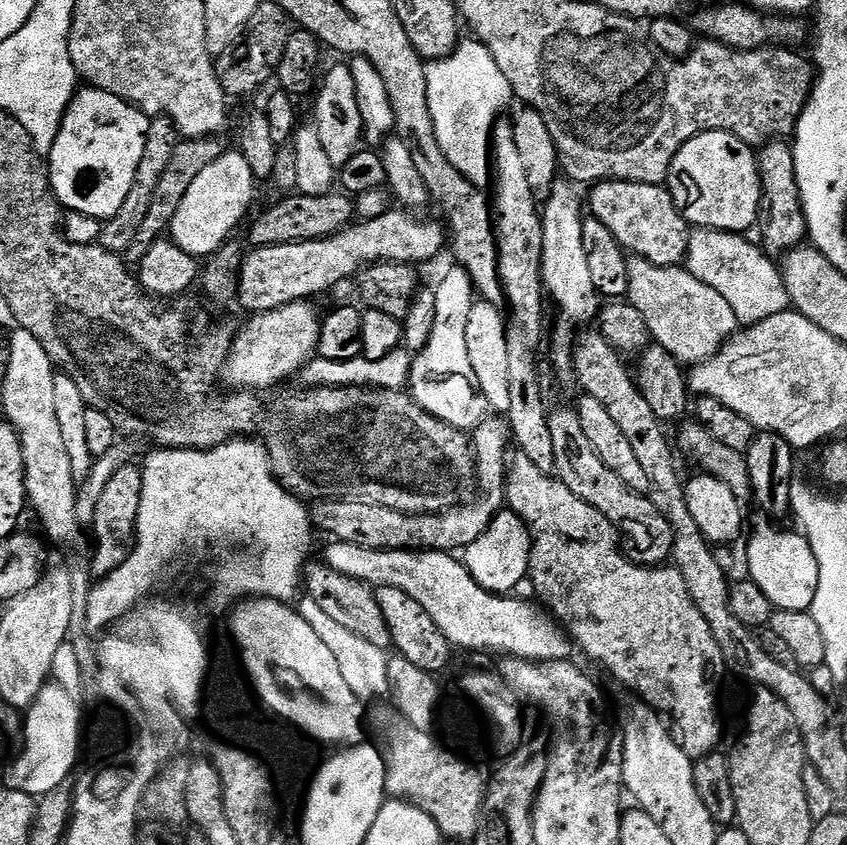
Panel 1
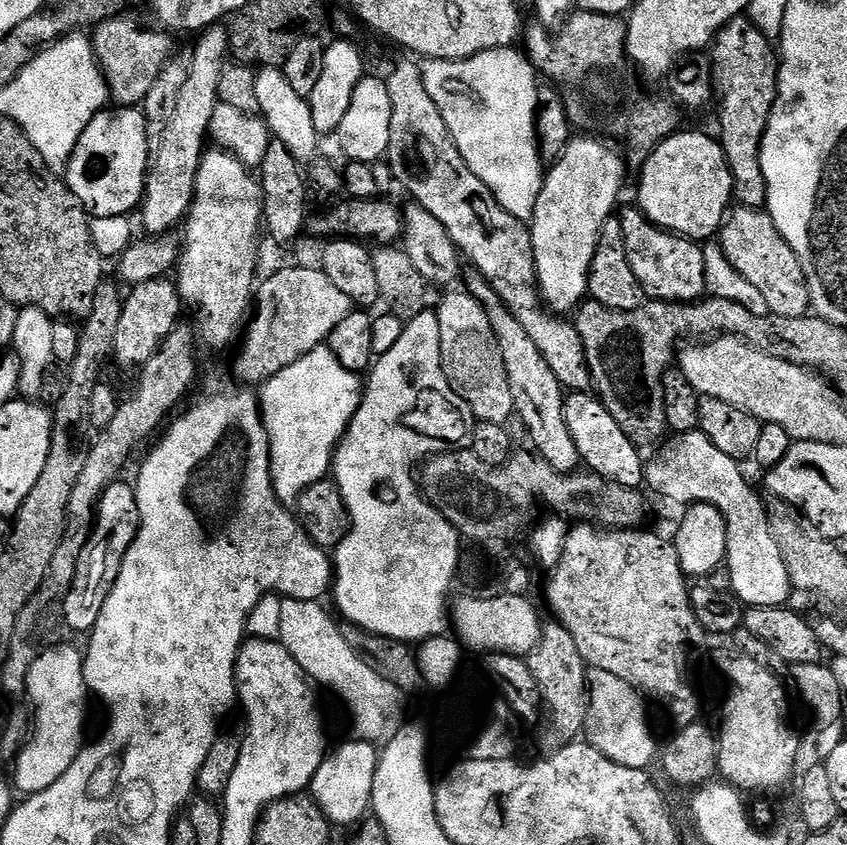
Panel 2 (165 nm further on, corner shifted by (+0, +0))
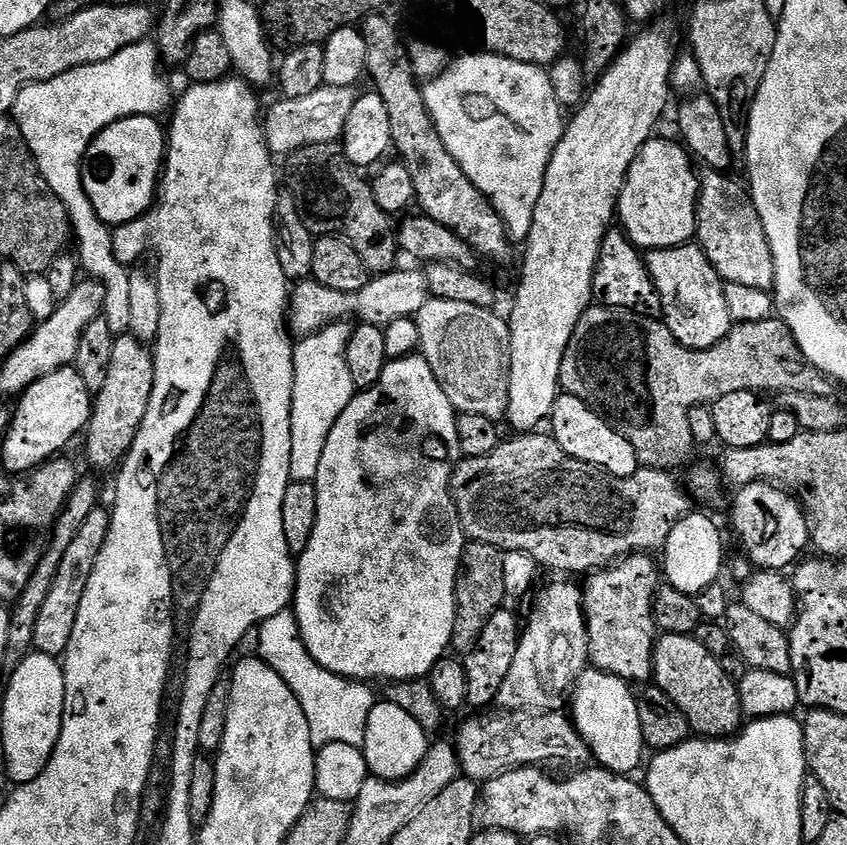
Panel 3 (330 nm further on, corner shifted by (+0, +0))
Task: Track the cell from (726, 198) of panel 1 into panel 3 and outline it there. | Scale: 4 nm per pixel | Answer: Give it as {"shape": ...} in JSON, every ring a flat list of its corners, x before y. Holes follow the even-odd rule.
{"shape":[[673,140,646,141,638,150,620,191,619,227,641,250,676,248,689,243,696,235,696,199,700,196,700,184,683,143]]}

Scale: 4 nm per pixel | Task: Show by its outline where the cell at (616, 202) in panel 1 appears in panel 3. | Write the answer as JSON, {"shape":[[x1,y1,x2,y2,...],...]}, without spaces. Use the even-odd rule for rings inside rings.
{"shape":[[689,242,676,248,653,248,647,253,648,274,660,299,660,312,664,325,684,348,706,350,734,327,730,309,724,297,724,281,710,266,699,244]]}

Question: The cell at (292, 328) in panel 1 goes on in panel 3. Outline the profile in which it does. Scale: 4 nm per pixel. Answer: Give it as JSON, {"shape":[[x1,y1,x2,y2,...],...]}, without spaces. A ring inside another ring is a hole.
{"shape":[[393,270,383,274,376,274,369,279,366,286,362,286,362,290,357,292,343,292,342,290,330,290,326,286,322,286,317,280,311,278,299,281,291,289,290,299,288,302,288,327,291,335,296,338,312,336,315,332,321,332,327,324,347,321,347,316,357,316,355,319,362,324,378,324,386,326,390,322,398,322,398,318,415,318,422,310,422,306,426,306,426,302,430,299,428,291,428,283,424,277,423,271,417,272,400,272,401,270]]}

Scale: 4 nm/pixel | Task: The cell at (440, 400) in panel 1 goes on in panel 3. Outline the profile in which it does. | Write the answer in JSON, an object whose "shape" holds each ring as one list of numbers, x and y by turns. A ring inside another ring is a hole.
{"shape":[[413,354,401,360,389,360,382,370,382,378,374,386,357,391,350,406,342,410,342,418,334,422,330,438,326,438,326,450,322,450,322,462,314,481,318,498,318,514,314,522,314,534,304,552,296,560,296,595,291,607,300,627,300,640,306,650,327,672,343,676,346,680,373,682,372,680,416,680,427,677,438,661,445,659,452,643,454,610,456,609,456,575,460,569,462,550,466,537,456,507,452,501,452,470,454,459,460,450,456,421,456,408,446,398,446,390,438,386,434,370,422,354]]}

